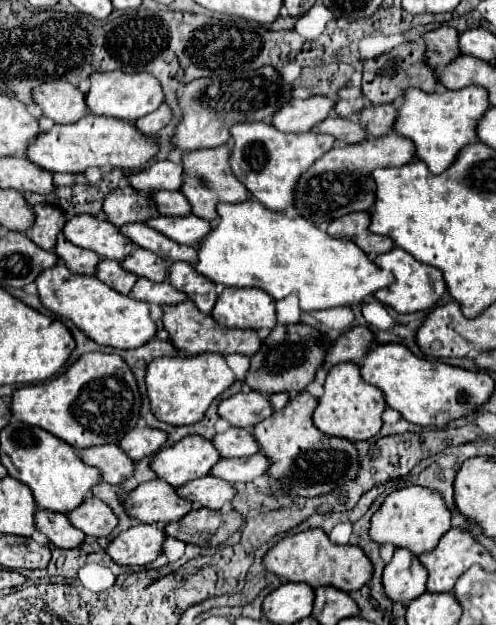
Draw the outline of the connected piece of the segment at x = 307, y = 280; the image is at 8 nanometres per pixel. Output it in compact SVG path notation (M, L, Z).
M257 200L219 204L219 224L199 244L197 272L215 284L235 288L261 288L275 300L297 290L301 310L325 310L333 306L361 304L365 296L387 288L393 274L377 268L373 260L349 238L333 238L321 232L309 218L289 218L273 212Z

